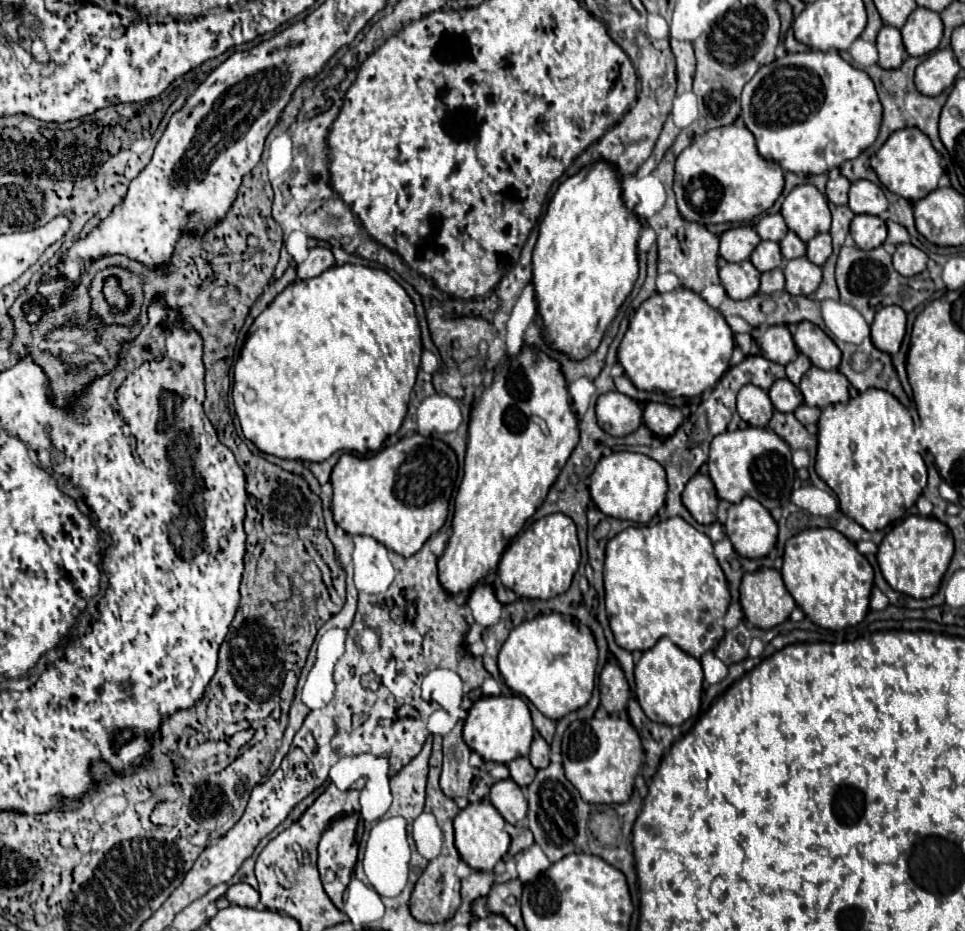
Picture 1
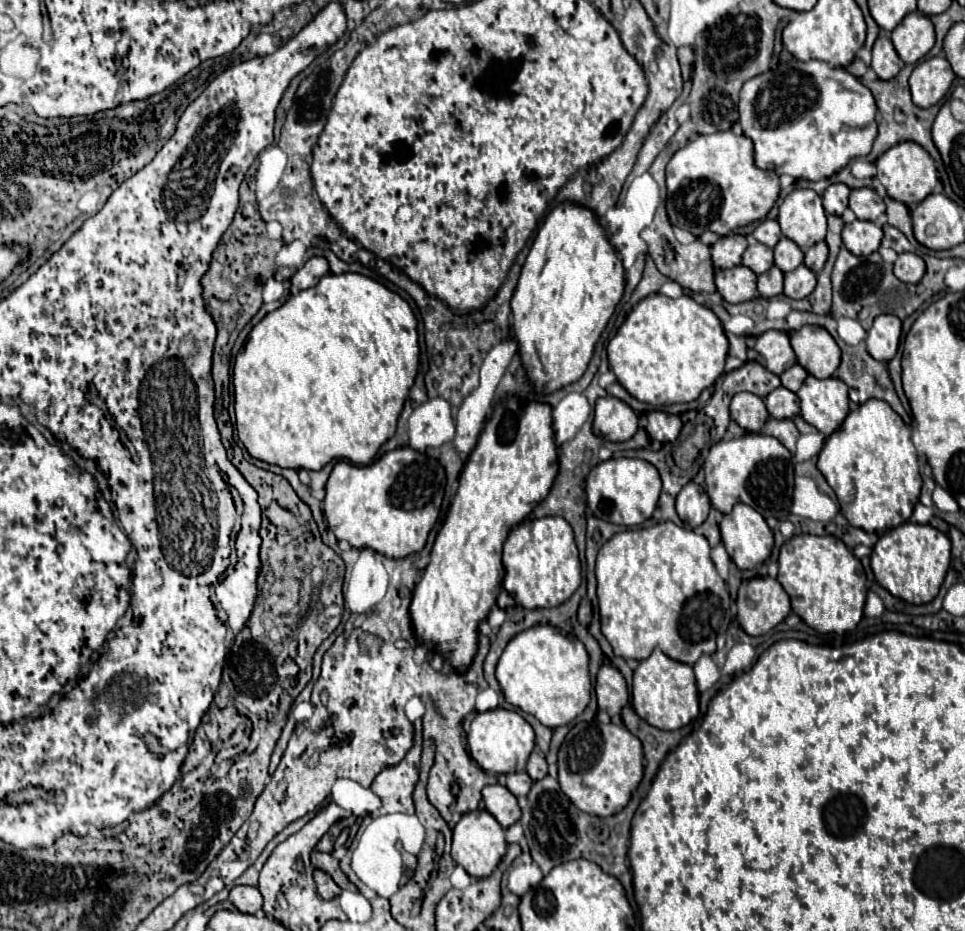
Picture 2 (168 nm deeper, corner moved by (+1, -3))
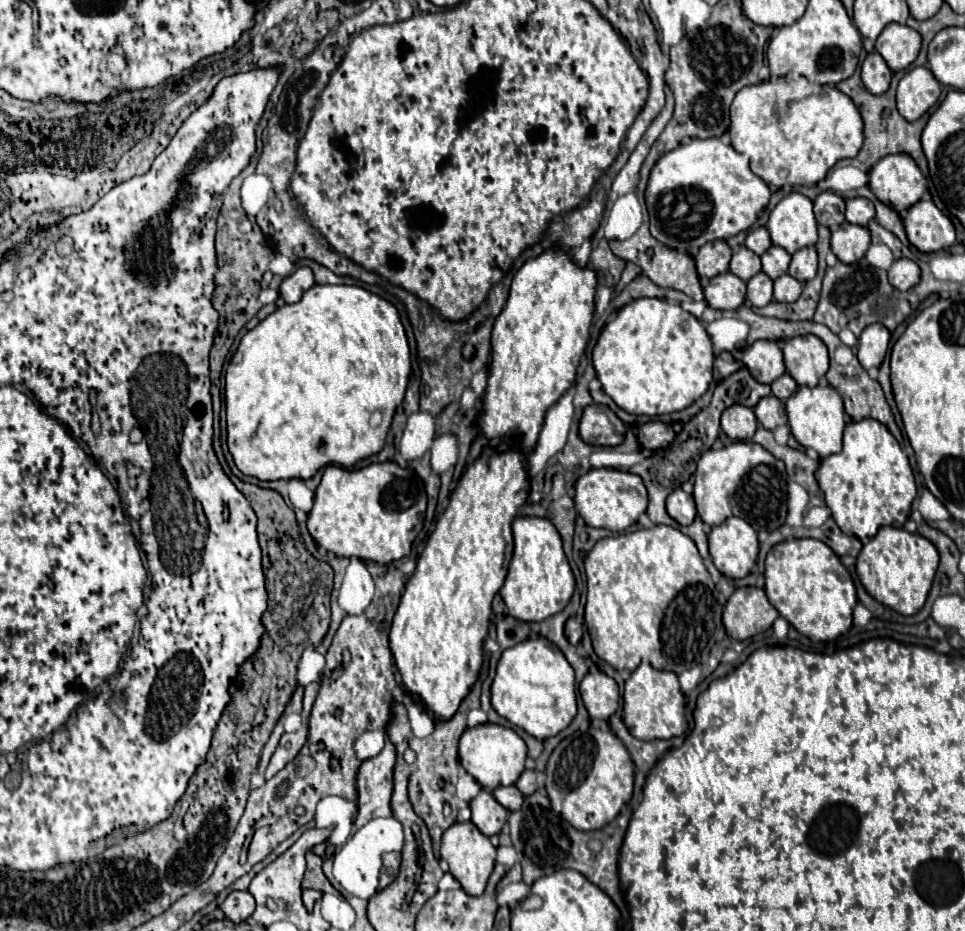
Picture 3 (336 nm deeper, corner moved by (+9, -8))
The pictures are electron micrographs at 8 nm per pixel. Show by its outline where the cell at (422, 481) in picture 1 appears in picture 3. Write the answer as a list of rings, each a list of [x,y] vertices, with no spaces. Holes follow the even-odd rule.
[[[382,462],[382,464],[370,464],[364,466],[360,470],[348,470],[348,468],[340,468],[340,466],[328,466],[322,474],[322,482],[316,488],[316,496],[314,496],[314,508],[308,514],[308,532],[310,536],[316,540],[316,544],[320,544],[322,548],[326,548],[328,552],[334,552],[336,556],[344,556],[344,558],[360,558],[360,560],[372,560],[378,564],[390,564],[394,560],[400,560],[402,556],[410,554],[412,542],[418,536],[418,532],[422,530],[422,522],[424,522],[424,512],[426,512],[426,490],[424,490],[424,482],[416,476],[414,470],[410,468],[400,468],[396,462]]]

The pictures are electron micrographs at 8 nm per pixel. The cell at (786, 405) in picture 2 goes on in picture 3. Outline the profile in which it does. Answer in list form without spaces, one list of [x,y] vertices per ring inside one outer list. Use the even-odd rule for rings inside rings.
[[[774,396],[762,398],[762,400],[754,406],[754,414],[756,414],[758,422],[760,422],[766,430],[774,430],[776,426],[782,426],[782,424],[788,422],[784,402],[780,402],[780,400],[774,398]]]

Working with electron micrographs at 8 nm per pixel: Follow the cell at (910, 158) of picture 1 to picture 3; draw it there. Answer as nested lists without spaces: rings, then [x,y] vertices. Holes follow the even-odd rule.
[[[906,154],[884,156],[874,164],[868,176],[868,186],[874,196],[896,212],[904,212],[914,206],[926,190],[926,178],[916,162]]]

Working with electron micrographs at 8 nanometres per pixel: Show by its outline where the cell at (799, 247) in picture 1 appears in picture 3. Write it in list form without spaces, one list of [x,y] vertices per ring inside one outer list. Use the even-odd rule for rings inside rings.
[[[780,246],[768,248],[760,258],[762,258],[762,272],[768,274],[772,280],[782,276],[790,266],[790,254]]]

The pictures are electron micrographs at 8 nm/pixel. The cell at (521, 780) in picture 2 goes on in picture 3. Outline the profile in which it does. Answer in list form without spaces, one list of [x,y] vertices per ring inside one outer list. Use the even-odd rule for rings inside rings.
[[[500,786],[500,788],[496,788],[492,794],[494,794],[494,798],[496,798],[506,810],[510,810],[510,812],[522,808],[524,796],[518,792],[516,786]]]

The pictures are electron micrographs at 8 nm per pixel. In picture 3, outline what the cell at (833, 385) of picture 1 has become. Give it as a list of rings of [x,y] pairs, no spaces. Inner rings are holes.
[[[800,386],[794,392],[794,396],[786,400],[786,412],[788,412],[788,426],[798,444],[802,444],[804,448],[814,448],[820,458],[826,458],[842,450],[842,430],[846,426],[844,406],[840,394],[832,386],[814,386],[814,388]]]

